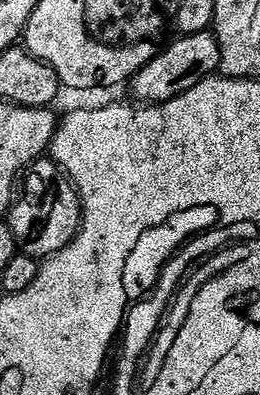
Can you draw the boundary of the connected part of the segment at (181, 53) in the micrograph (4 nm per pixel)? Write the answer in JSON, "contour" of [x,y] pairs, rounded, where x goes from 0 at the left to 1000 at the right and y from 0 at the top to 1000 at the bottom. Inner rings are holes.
{"contour":[[[808,78],[700,89],[669,111],[627,116],[608,142],[531,177],[508,203],[515,241],[535,263],[642,261],[738,225],[773,200],[812,197],[846,172],[846,114]]]}

